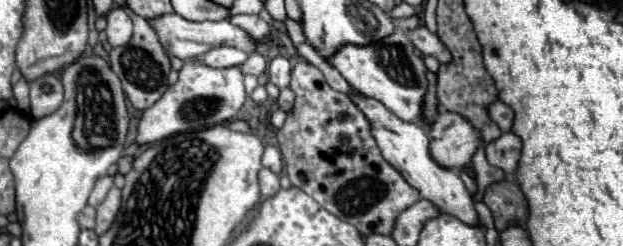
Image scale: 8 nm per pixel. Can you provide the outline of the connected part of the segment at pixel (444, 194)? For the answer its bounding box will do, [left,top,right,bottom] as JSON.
[349,90,477,224]

